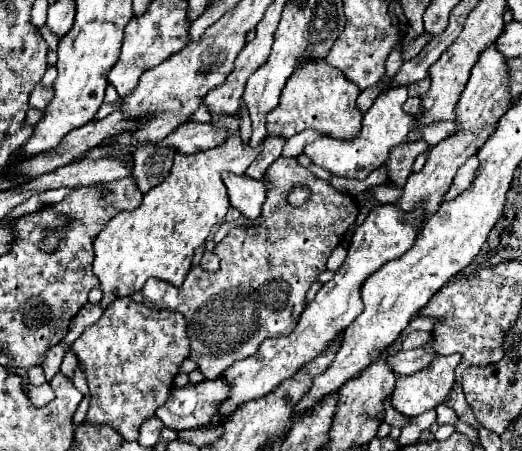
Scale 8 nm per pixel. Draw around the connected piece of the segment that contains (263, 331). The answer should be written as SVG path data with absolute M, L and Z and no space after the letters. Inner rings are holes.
M278 158L264 176L268 198L262 208L262 226L258 228L232 228L228 236L216 244L214 254L220 258L220 268L216 272L206 272L200 266L192 266L184 284L180 288L150 278L144 284L144 298L156 304L158 308L170 308L186 316L188 320L188 338L190 338L190 358L200 366L200 372L208 380L216 380L222 376L226 368L234 362L252 356L258 346L272 336L290 334L298 318L302 314L302 304L306 300L308 288L318 280L318 274L326 270L326 260L332 250L338 246L342 234L358 216L358 202L342 192L336 192L326 180L312 176L306 168L302 168L294 158ZM294 184L306 184L310 190L310 200L302 208L292 208L286 198Z

